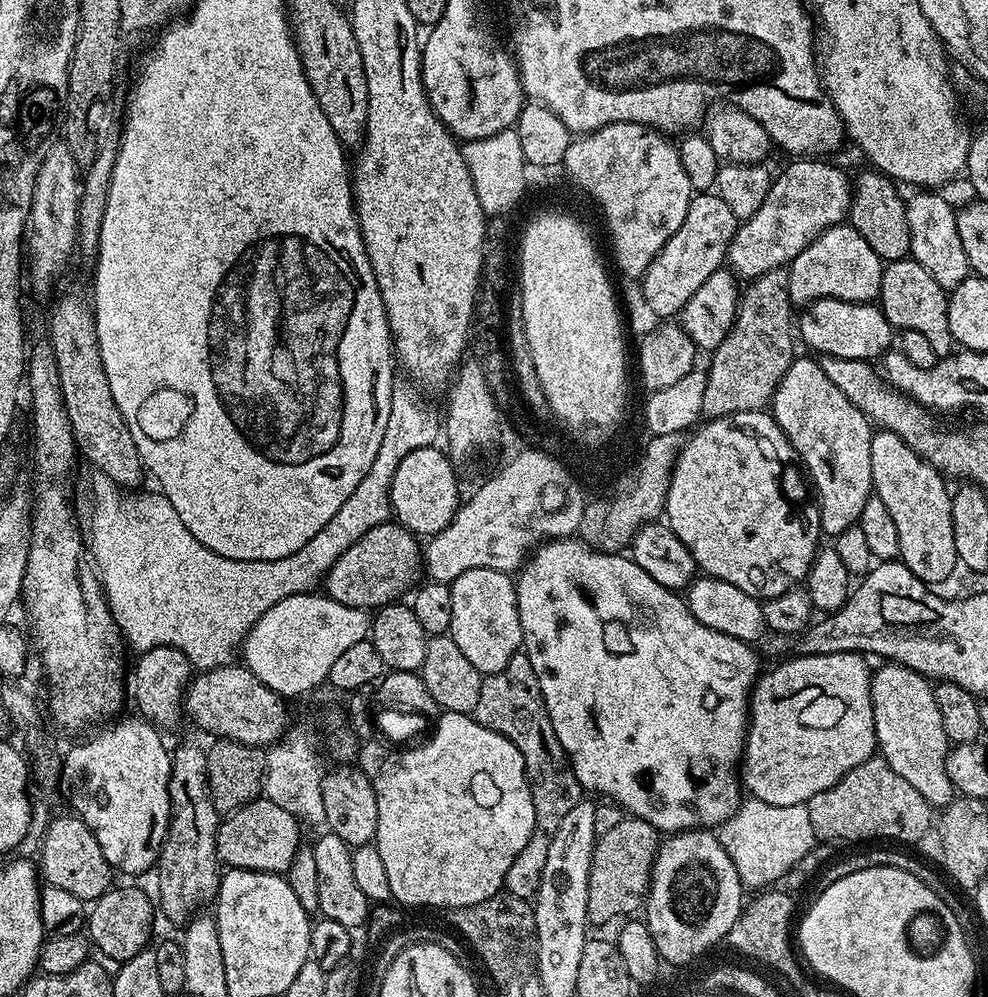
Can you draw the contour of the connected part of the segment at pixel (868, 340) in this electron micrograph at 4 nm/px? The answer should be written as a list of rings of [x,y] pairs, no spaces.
[[[827,296],[807,305],[798,316],[798,336],[821,357],[854,358],[875,361],[894,344],[894,329],[886,314],[875,303],[855,304]]]

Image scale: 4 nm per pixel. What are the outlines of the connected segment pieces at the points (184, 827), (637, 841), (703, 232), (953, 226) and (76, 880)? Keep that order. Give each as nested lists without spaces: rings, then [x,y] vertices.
[[[184,744],[177,750],[177,752],[175,749],[170,757],[172,759],[172,769],[170,770],[170,778],[168,779],[168,789],[170,790],[170,798],[172,799],[172,817],[168,823],[168,833],[164,839],[164,845],[160,847],[160,858],[158,861],[158,869],[160,868],[160,900],[158,896],[158,908],[159,911],[161,908],[161,910],[164,911],[165,914],[177,924],[177,926],[180,926],[183,925],[185,921],[197,911],[197,909],[199,909],[196,908],[199,904],[211,905],[213,901],[215,901],[218,890],[220,889],[222,865],[218,858],[218,854],[216,853],[216,828],[220,824],[222,816],[221,813],[216,811],[214,802],[208,796],[208,758],[205,749],[203,747],[200,749],[196,744]]]
[[[637,816],[623,818],[612,824],[597,837],[589,872],[588,918],[591,923],[602,924],[620,916],[628,918],[645,907],[648,888],[652,884],[652,867],[656,849],[662,843],[661,833],[650,822]]]
[[[715,194],[709,196],[693,195],[690,210],[678,231],[662,246],[662,250],[650,262],[638,286],[647,304],[654,310],[657,318],[676,318],[690,302],[691,296],[702,287],[702,282],[710,278],[718,269],[725,267],[728,247],[738,227],[736,215]]]
[[[920,190],[917,196],[908,196],[906,203],[906,222],[910,226],[910,256],[930,273],[930,278],[938,282],[945,290],[959,286],[972,272],[970,262],[966,258],[966,250],[962,250],[962,238],[958,238],[957,209],[951,208],[936,190]]]
[[[67,815],[56,816],[49,822],[40,840],[38,872],[45,885],[58,886],[58,890],[66,890],[74,894],[74,898],[91,902],[113,887],[114,870],[106,862],[106,854],[102,854],[98,838],[94,838],[94,834],[80,821],[79,816]]]

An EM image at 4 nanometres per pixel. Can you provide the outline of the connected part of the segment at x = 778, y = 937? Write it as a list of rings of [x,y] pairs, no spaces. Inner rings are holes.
[[[764,890],[747,901],[743,905],[740,917],[729,930],[726,940],[732,943],[736,952],[749,956],[752,960],[761,960],[772,968],[777,968],[784,976],[796,980],[800,976],[800,968],[792,957],[794,952],[794,916],[792,920],[793,897],[786,893],[778,893],[773,890]]]

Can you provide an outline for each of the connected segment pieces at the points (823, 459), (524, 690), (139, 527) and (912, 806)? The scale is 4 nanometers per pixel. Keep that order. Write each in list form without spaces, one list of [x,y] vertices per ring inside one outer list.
[[[793,359],[778,390],[772,395],[770,415],[794,446],[806,472],[808,467],[810,480],[812,475],[814,503],[820,509],[821,533],[835,538],[859,521],[866,502],[874,494],[870,470],[873,425],[860,408],[826,378],[815,359]]]
[[[524,651],[516,652],[502,670],[484,676],[474,719],[514,742],[527,761],[524,773],[534,798],[534,834],[530,834],[530,842],[522,846],[510,870],[506,870],[504,888],[518,898],[531,901],[539,890],[550,840],[562,818],[582,799],[582,789],[562,750],[562,742],[558,742],[558,734],[554,734],[554,726],[550,726],[550,714],[542,698],[542,686],[538,686],[538,674],[534,674],[534,666],[530,666],[530,658]]]
[[[400,378],[395,381],[392,385],[392,401],[390,402],[390,419],[386,422],[386,434],[382,434],[382,446],[378,446],[378,455],[374,458],[374,463],[370,466],[370,470],[366,470],[366,478],[362,478],[362,482],[358,482],[358,487],[354,489],[354,494],[350,494],[350,498],[346,498],[346,502],[342,502],[342,510],[338,510],[338,514],[334,514],[334,518],[330,518],[330,522],[326,522],[326,526],[322,526],[322,530],[318,530],[318,534],[314,534],[314,538],[310,538],[310,542],[306,542],[306,546],[302,546],[302,550],[298,550],[294,554],[290,554],[286,558],[278,558],[277,560],[235,560],[234,558],[222,558],[218,554],[214,554],[214,550],[210,550],[206,546],[202,546],[202,542],[198,542],[198,538],[194,538],[194,534],[190,534],[190,530],[186,530],[186,522],[182,522],[182,518],[178,518],[178,510],[174,510],[174,506],[170,506],[170,502],[167,498],[164,497],[164,493],[159,490],[153,490],[153,492],[144,492],[141,496],[132,496],[136,494],[129,494],[125,491],[124,488],[120,487],[119,485],[115,484],[110,478],[106,476],[106,474],[102,472],[96,472],[93,475],[92,480],[92,517],[88,520],[88,540],[86,536],[86,552],[92,555],[92,560],[96,563],[96,568],[100,571],[100,584],[104,587],[104,596],[108,599],[108,604],[106,603],[107,611],[110,613],[113,620],[116,622],[116,627],[120,630],[120,635],[123,637],[125,641],[128,640],[130,643],[136,647],[135,651],[137,653],[145,652],[147,648],[152,648],[154,645],[160,646],[170,646],[171,648],[177,648],[178,650],[182,650],[182,654],[186,654],[186,658],[188,661],[192,663],[193,669],[196,670],[207,670],[210,668],[218,668],[222,664],[231,664],[233,663],[234,657],[232,656],[235,654],[237,655],[238,649],[243,645],[244,638],[247,636],[250,629],[254,627],[254,625],[258,622],[258,618],[262,618],[262,614],[266,614],[266,610],[270,610],[270,606],[274,606],[278,602],[282,602],[282,598],[290,598],[294,594],[298,594],[299,592],[311,592],[313,590],[319,589],[321,587],[322,581],[325,576],[328,575],[328,571],[330,570],[330,566],[334,566],[334,562],[338,562],[338,558],[340,555],[347,550],[350,546],[354,546],[354,542],[358,542],[358,538],[362,538],[362,534],[366,534],[370,530],[374,530],[374,526],[378,526],[379,524],[387,524],[389,523],[390,517],[392,516],[392,483],[394,482],[394,470],[398,470],[398,462],[402,462],[402,458],[406,458],[406,454],[410,454],[416,448],[431,448],[433,445],[437,443],[436,435],[438,437],[441,435],[442,432],[442,424],[441,421],[438,419],[436,421],[436,416],[434,413],[431,412],[430,409],[427,408],[426,405],[420,401],[420,396],[418,393],[417,385],[413,383],[413,381],[407,378]]]
[[[873,758],[854,766],[838,783],[814,794],[807,803],[810,814],[810,826],[814,826],[817,841],[835,842],[834,840],[872,840],[875,836],[889,836],[892,840],[901,840],[908,844],[911,840],[920,840],[934,824],[934,808],[888,765],[883,758]]]

